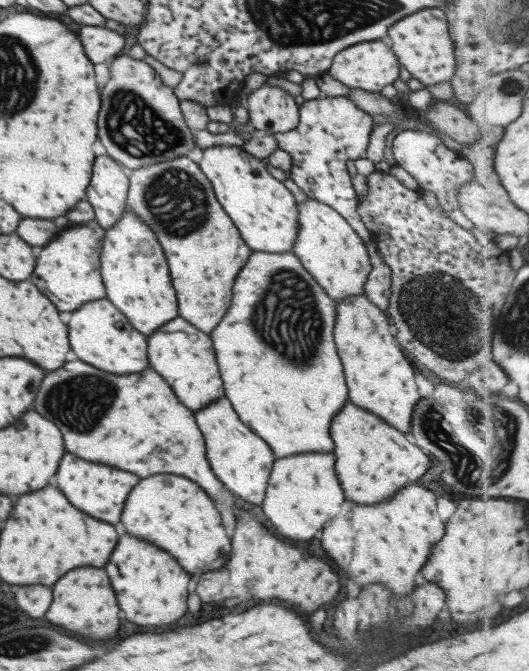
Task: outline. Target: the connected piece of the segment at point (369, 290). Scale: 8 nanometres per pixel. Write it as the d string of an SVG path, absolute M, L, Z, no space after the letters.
M373 240L364 243L371 270L367 274L367 280L363 286L365 298L369 298L383 314L387 316L387 300L389 300L390 270L383 262L381 254L377 252L377 246Z

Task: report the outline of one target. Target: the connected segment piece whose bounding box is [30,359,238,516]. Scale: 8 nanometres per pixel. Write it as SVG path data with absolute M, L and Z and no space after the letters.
M79 359L65 361L61 368L45 374L30 408L43 418L49 419L49 422L57 422L57 428L61 430L63 436L65 452L71 452L73 456L87 462L97 462L131 472L139 478L147 478L151 474L177 474L195 482L205 494L209 494L213 502L219 500L227 512L231 512L233 516L237 514L238 509L233 494L222 490L222 484L209 470L209 464L203 456L202 434L197 428L193 414L175 400L169 386L165 386L165 382L159 378L159 374L153 372L152 368L142 370L139 374L117 376L93 368Z

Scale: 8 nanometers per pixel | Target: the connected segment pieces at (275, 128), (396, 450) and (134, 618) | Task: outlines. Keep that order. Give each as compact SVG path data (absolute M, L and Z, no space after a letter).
M263 84L241 101L248 112L248 122L255 131L287 132L299 122L299 106L282 88Z
M345 404L337 414L335 418L331 420L331 424L328 426L329 434L331 434L331 440L335 444L335 474L337 474L337 480L339 480L339 486L343 488L343 496L345 500L349 502L355 502L355 504L380 504L379 502L385 502L389 500L393 494L396 493L397 488L401 490L403 486L407 484L413 484L415 478L423 476L425 470L431 466L429 457L425 454L421 454L421 450L417 446L411 446L401 432L397 432L393 426L385 424L381 418L377 418L375 414L371 414L367 410L359 410L355 408L353 404Z
M123 534L105 564L105 572L119 602L117 606L127 622L167 630L185 614L189 576L179 568L179 562L171 554L157 550L157 546Z

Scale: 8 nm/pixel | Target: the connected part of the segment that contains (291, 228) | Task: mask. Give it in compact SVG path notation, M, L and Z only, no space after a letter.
M209 146L198 162L225 214L239 230L243 242L255 252L289 252L297 236L297 207L289 190L271 176L265 161L249 156L242 147Z

